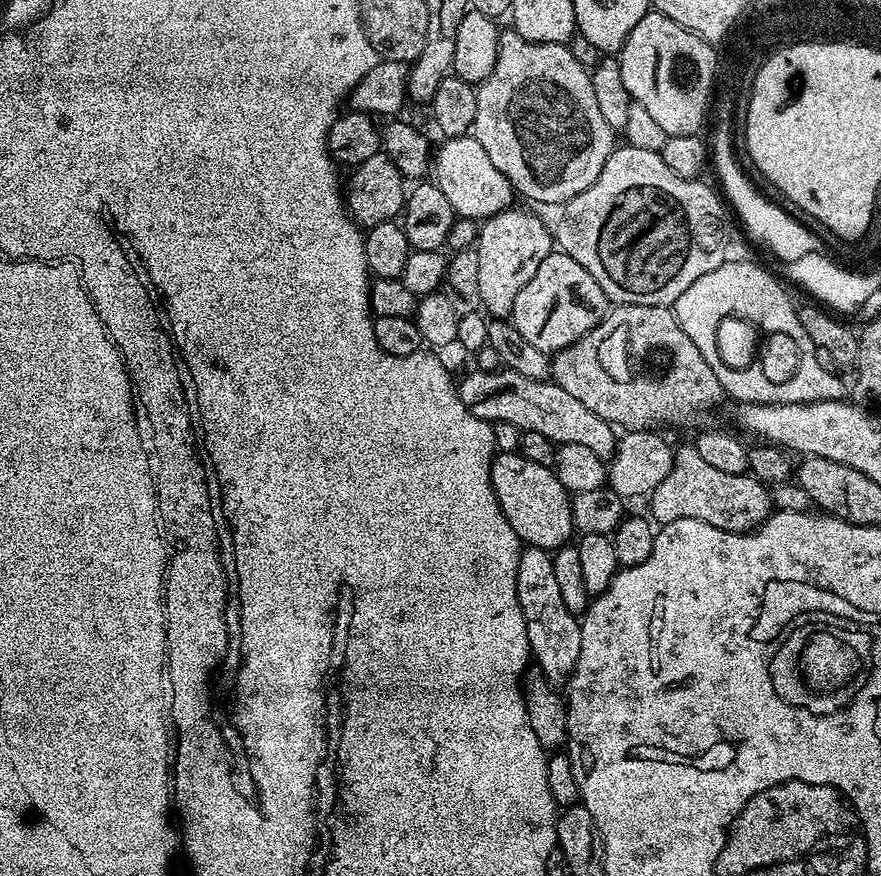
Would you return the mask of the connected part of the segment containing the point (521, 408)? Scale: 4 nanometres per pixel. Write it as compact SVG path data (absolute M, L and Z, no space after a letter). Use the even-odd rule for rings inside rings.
M506 367L491 370L468 370L459 377L458 391L466 410L489 422L510 422L521 432L537 432L550 438L553 444L578 444L594 450L594 454L608 458L616 450L617 433L594 410L589 410L566 394L562 386L551 379L526 378ZM613 432L613 433L612 433Z

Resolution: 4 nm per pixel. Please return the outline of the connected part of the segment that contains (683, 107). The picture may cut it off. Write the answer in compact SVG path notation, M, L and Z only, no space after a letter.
M649 10L642 18L642 22L638 22L634 30L630 30L626 42L620 47L618 59L622 70L622 82L626 82L626 90L630 90L633 101L647 110L650 118L654 118L654 122L662 126L667 136L691 135L692 128L702 123L700 116L704 111L705 97L708 97L716 72L715 51L707 40L678 26L678 22L666 18L662 13Z

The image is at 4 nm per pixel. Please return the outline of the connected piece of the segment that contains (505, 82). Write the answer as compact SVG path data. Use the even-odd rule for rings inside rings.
M514 30L501 31L498 62L494 62L490 78L476 88L476 101L478 114L474 114L471 135L519 195L521 192L526 199L540 204L563 206L602 174L602 166L606 166L606 158L614 147L614 133L598 110L589 69L580 63L568 44L530 42Z

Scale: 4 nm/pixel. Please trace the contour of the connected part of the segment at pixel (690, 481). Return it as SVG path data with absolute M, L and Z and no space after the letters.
M694 446L675 449L670 474L666 474L666 478L662 478L660 485L652 491L651 500L650 516L657 525L694 518L698 522L706 522L706 526L718 526L718 530L727 532L752 532L774 511L769 485L755 480L750 474L726 474L715 466L709 466Z

